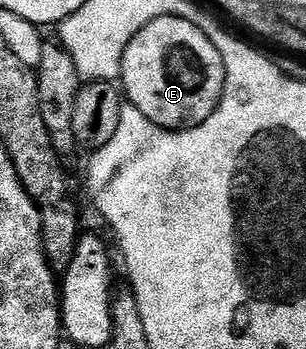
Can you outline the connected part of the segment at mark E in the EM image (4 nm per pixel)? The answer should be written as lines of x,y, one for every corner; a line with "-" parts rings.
158,16
130,40
120,65
119,81
127,101
146,120
164,130
189,130
205,122
220,105
224,61
202,27
178,16

